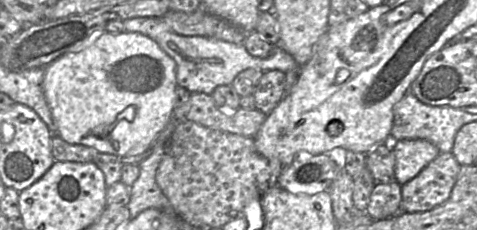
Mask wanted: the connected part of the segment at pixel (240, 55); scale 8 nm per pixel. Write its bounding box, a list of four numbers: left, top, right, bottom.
[122,17,300,95]

